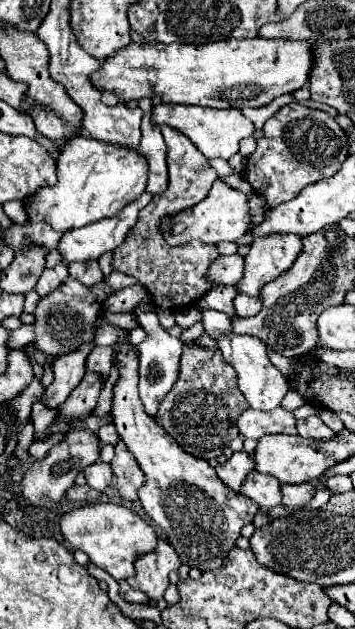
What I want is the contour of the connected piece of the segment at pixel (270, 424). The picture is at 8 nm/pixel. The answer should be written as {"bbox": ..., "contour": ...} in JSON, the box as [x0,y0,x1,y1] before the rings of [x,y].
{"bbox":[236,408,298,440],"contour":[[[248,408],[240,414],[236,424],[240,428],[240,434],[252,440],[260,440],[266,434],[298,434],[294,414],[284,408],[274,408],[270,412]]]}

